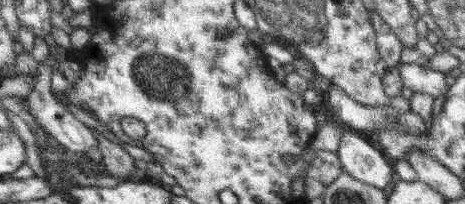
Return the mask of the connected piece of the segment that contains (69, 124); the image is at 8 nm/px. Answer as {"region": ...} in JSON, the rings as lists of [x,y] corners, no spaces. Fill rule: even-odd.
{"region":[[[43,70],[40,75],[36,76],[36,82],[33,91],[26,97],[27,108],[29,112],[35,116],[35,120],[39,123],[47,134],[53,136],[65,150],[75,152],[75,154],[84,153],[86,150],[97,150],[98,142],[95,135],[89,127],[81,123],[75,116],[68,111],[65,106],[53,95],[51,90],[51,72]]]}

